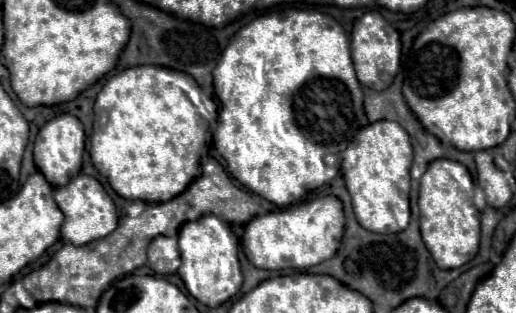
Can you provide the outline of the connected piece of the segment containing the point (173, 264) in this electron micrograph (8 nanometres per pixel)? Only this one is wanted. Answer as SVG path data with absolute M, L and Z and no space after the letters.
M156 237L148 247L148 267L158 275L176 273L180 267L180 253L178 253L178 239L174 237Z

